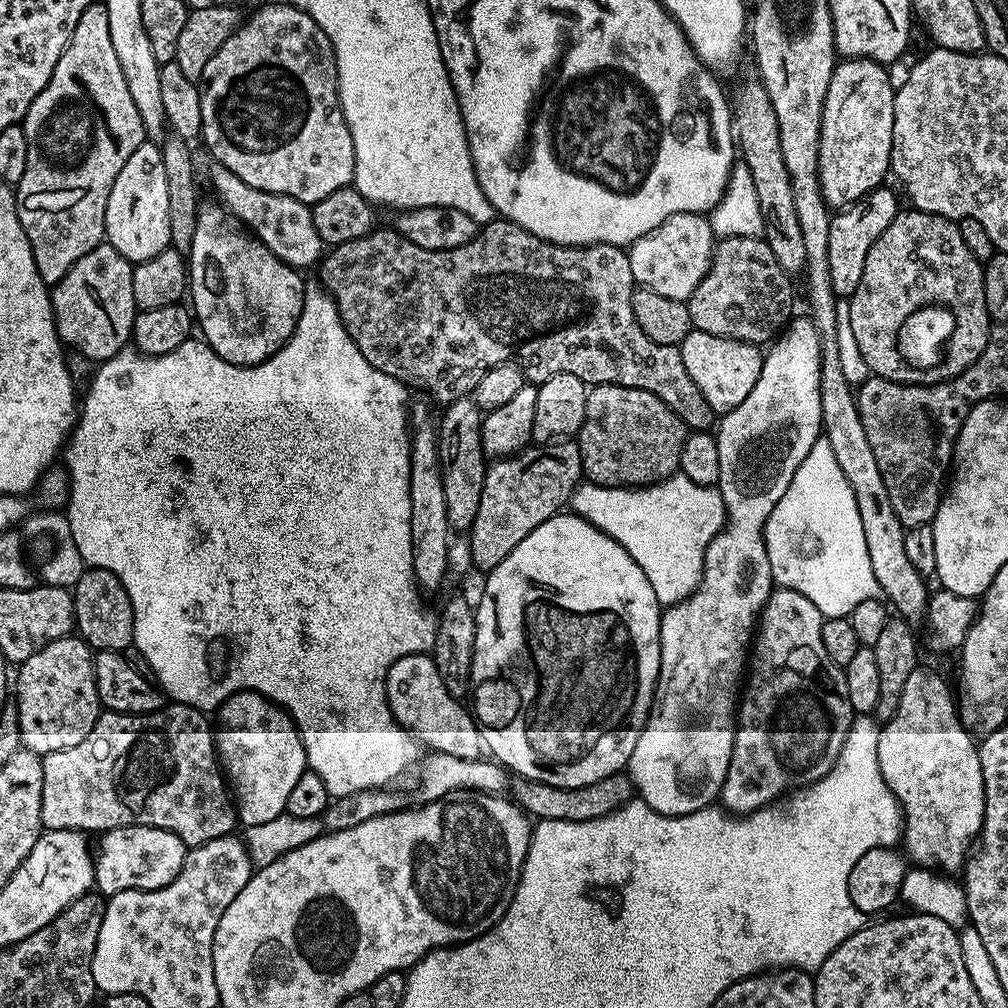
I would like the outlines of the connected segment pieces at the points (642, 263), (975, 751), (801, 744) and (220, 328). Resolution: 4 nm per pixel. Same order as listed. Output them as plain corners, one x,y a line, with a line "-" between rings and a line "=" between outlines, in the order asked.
679,212
627,249
632,279
666,298
687,301
710,270
713,247
714,233
709,217
698,212
=
918,664
913,673
906,679
904,690
902,690
899,704
896,707
895,714
891,719
885,721
885,724
880,729
878,740
878,764
882,772
882,778
885,779
886,784
890,787
896,800
901,806
902,815
902,846
906,848
907,854
912,858
912,864
917,867
924,867
929,870
937,870
946,874
954,874
952,872
961,871
963,869
964,861
967,859
969,850
972,846
972,839
975,839
984,824
985,812
985,787
982,784
982,768
979,747
975,742
972,734
965,731
961,726
958,706
952,692
944,680
943,676
934,669
=
777,587
769,594
764,609
758,617
758,627
754,632
754,643
750,648
750,659
746,665
746,683
742,688
742,695
738,700
736,710
736,733
734,734
734,750
730,758
730,770
726,774
726,782
722,786
718,800
729,813
747,814
757,812
759,808
766,808
777,803
776,800
818,782
838,762
838,754
842,754
842,746
846,742
846,734
850,730
854,713
850,706
850,698
846,694
846,678
843,667
834,663
822,642
822,628
826,617
820,613
818,606
806,598
806,594
798,594
798,590
=
211,203
199,209
193,246
186,255
190,300
192,296
190,308
204,343
226,362
245,366
261,364
290,338
302,314
305,281
300,280
301,273
297,269
279,260
261,240
257,240
237,216
231,216
219,203

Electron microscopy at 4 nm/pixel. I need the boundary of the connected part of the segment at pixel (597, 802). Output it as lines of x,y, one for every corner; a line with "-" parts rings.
622,771
610,774
610,778
602,778
602,782
590,782
590,786
577,788
550,786
537,780
516,778
511,781
510,796
529,817
537,821
590,822
594,818
606,818
628,804
634,798
634,789
627,771

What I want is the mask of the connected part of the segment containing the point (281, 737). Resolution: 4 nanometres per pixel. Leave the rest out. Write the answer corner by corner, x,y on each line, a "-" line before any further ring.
235,692
215,716
218,760
234,797
239,823
247,829
285,815
286,798
308,768
306,750
291,716
257,692

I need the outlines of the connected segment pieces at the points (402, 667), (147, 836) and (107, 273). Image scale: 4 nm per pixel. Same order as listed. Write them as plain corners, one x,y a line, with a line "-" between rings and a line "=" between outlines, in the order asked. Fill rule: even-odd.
431,655
398,658
386,674
384,689
393,720
399,727
411,732
421,745
429,744
432,752
450,754
454,758
481,759
480,725
476,723
473,713
467,707
464,709
460,705
463,703
452,696
450,690
446,690
446,682
442,682
442,674
438,674
438,666
=
129,824
127,828
111,828
99,837
100,852
95,853
96,866
95,887
105,897
118,894
122,890
158,890
174,878
184,865
184,859
188,856
189,845
178,838
170,830
151,828
141,824
=
102,242
94,250
90,250
90,254
86,254
82,258
78,258
78,262
74,262
74,266
70,266
68,273
57,282
56,285
51,289
50,295
52,297
52,313
56,319
56,333
59,334
61,341
69,349
77,348
82,355
88,360
96,360
95,362
103,362
114,358
114,354
125,351
129,347
130,341
132,339
132,320
137,314
137,306
134,302
134,282
132,281
132,270
133,265
128,259
122,254
118,254
118,250
114,250
111,244
107,242

